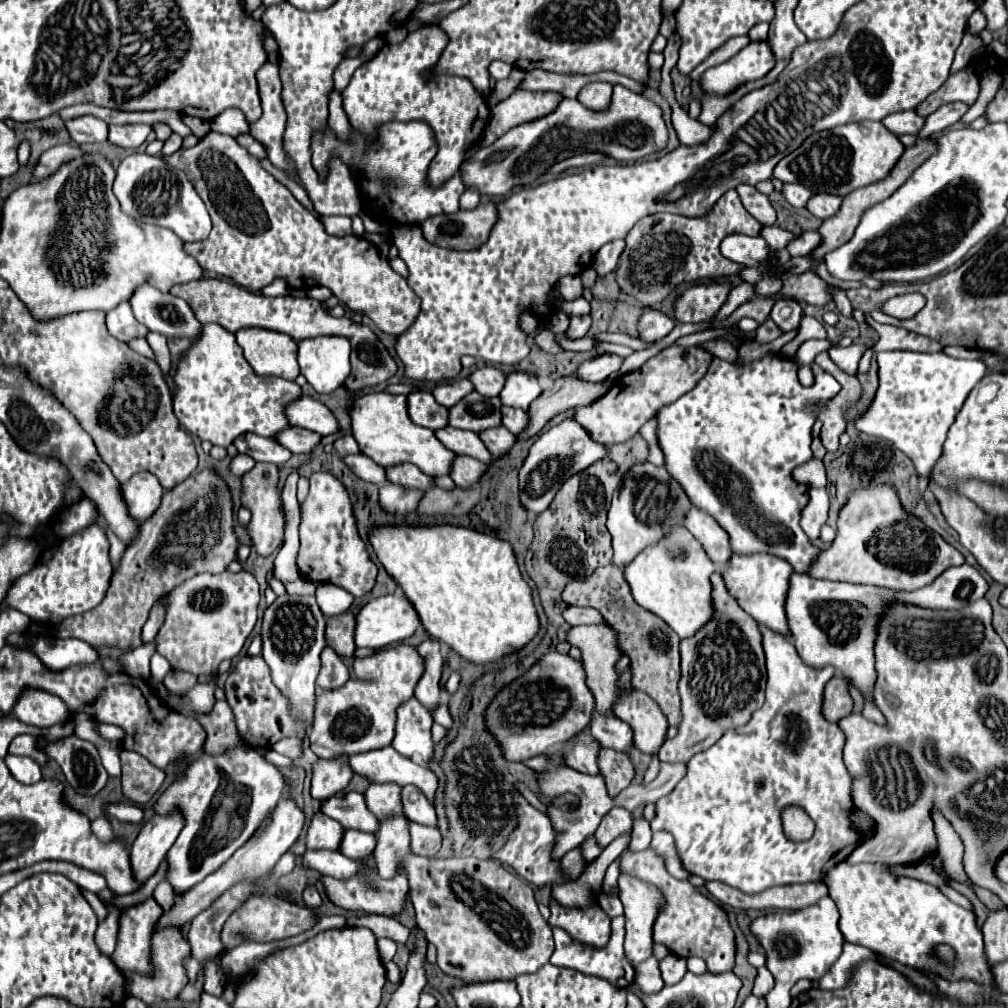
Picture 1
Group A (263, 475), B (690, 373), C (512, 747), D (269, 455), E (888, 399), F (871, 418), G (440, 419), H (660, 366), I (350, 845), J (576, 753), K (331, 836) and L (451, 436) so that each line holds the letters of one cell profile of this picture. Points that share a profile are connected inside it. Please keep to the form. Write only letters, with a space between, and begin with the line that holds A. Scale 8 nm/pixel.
A
B H
C
D
E F
G
I
J
K
L

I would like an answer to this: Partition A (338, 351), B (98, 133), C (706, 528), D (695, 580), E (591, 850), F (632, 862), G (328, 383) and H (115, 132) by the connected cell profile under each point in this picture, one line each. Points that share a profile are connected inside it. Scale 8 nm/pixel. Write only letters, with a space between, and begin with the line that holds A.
A G
B
C
D
E
F
H

